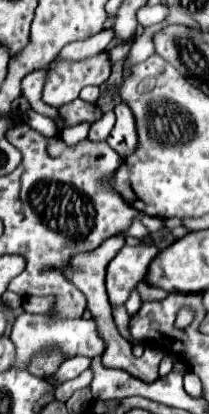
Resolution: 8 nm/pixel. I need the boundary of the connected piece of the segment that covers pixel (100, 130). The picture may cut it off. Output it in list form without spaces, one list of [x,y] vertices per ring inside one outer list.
[[[106,112],[106,114],[102,116],[102,120],[96,120],[96,122],[92,124],[88,138],[90,138],[90,140],[106,140],[112,128],[114,128],[114,112]]]

